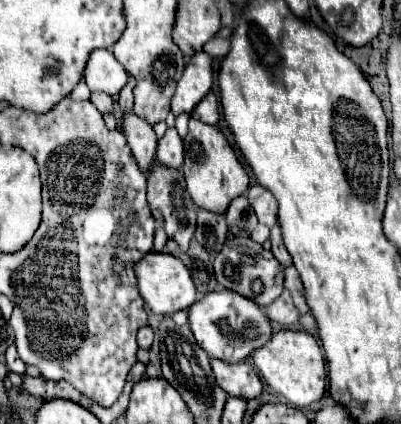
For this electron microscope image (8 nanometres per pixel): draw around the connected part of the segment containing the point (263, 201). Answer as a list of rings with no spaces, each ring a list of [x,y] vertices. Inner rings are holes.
[[[255,184],[249,190],[249,202],[259,218],[259,224],[265,224],[269,228],[273,228],[277,224],[277,216],[275,216],[275,198],[271,198],[271,194],[267,194],[267,190],[263,190],[263,186]]]

